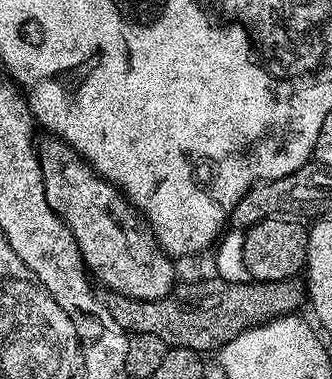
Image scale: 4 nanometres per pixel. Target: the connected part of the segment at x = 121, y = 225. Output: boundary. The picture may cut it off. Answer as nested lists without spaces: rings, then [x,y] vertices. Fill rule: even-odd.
[[[57,136],[44,138],[37,148],[45,199],[49,199],[49,207],[63,218],[73,239],[77,239],[88,274],[100,286],[112,289],[112,294],[135,300],[161,299],[172,293],[177,284],[176,262],[159,246],[150,224],[143,220],[139,210],[115,185],[99,176],[76,149]]]

